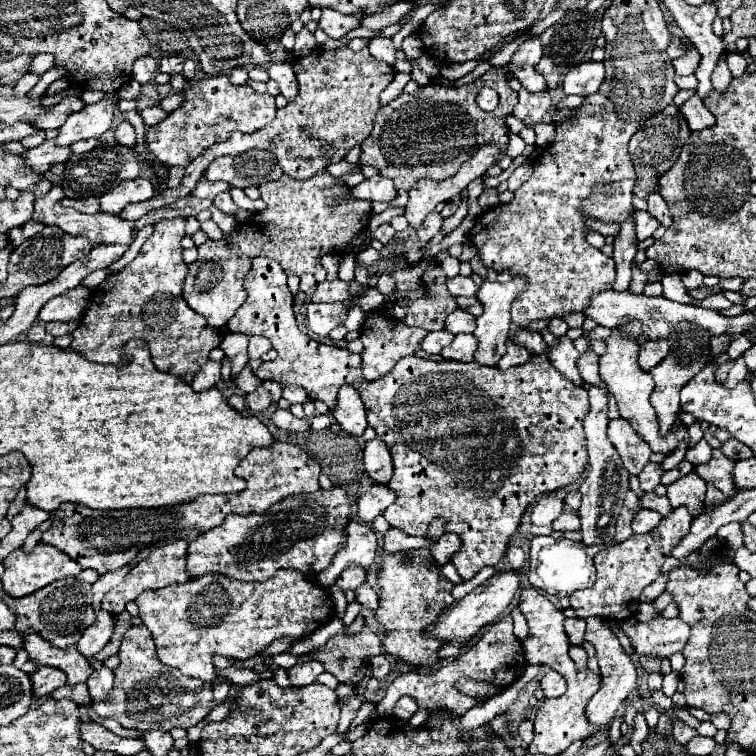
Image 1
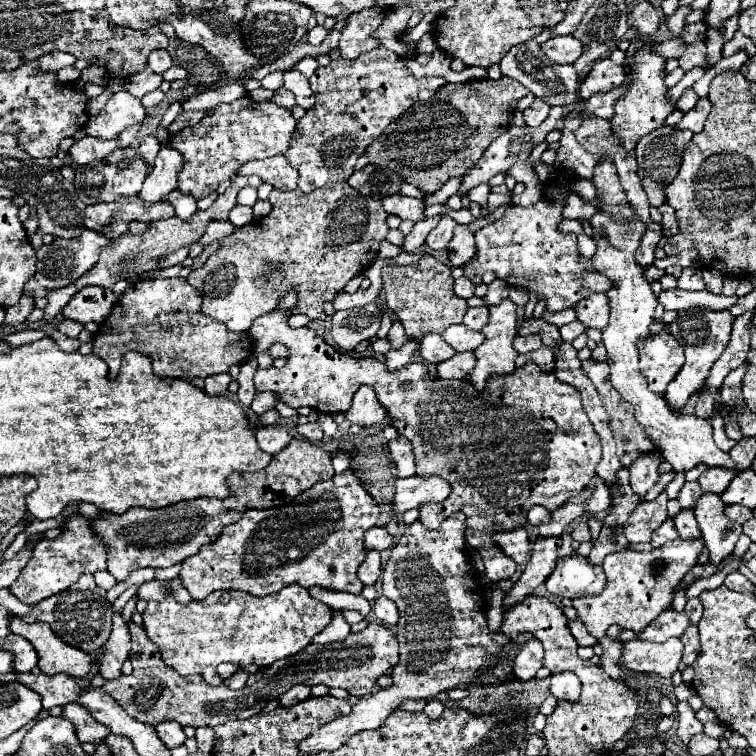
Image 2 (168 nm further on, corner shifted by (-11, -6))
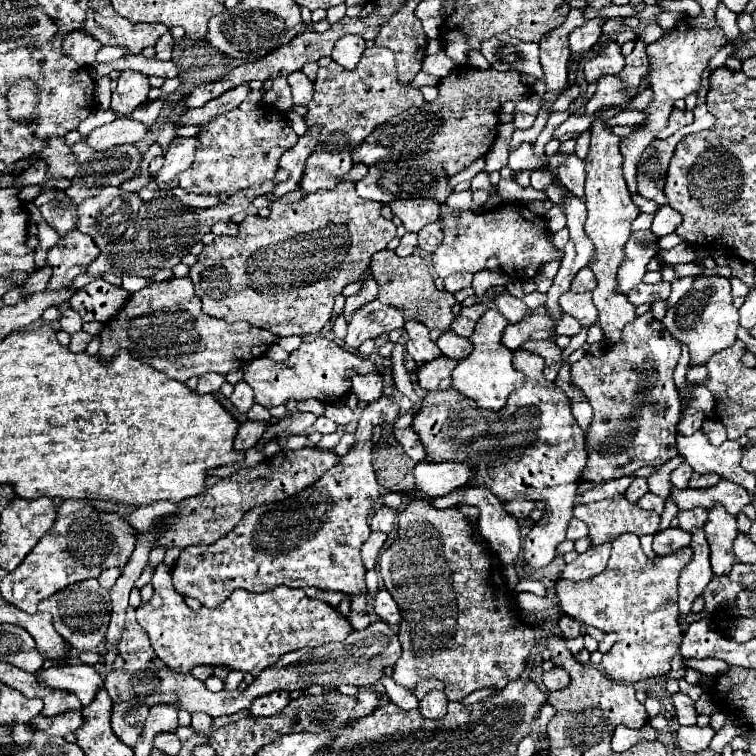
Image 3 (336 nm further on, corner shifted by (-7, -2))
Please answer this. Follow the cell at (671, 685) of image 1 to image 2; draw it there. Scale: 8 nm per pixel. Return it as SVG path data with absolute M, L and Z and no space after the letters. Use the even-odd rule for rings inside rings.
M680 701L676 705L676 709L678 709L678 731L676 731L676 735L684 745L688 745L694 735L700 735L704 731L704 725L696 719L692 707L686 701Z

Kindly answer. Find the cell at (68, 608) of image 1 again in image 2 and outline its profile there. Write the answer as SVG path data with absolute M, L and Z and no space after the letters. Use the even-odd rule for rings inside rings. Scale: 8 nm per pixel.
M82 575L72 587L66 591L52 595L36 605L28 607L28 613L22 615L24 623L34 623L34 621L46 621L50 629L60 637L64 643L72 647L80 647L86 653L94 653L98 647L102 647L110 635L110 625L112 625L112 605L106 599L106 591L100 589L94 583L92 575Z

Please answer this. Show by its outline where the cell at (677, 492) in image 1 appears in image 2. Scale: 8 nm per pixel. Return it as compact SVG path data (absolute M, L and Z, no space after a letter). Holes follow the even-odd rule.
M702 493L692 509L710 551L710 563L718 565L732 553L742 533L742 525L736 525L724 515L724 503L716 493Z

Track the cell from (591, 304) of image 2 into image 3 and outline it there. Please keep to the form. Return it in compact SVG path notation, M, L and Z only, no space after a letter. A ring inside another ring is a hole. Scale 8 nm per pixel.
M566 291L564 295L560 295L558 305L564 313L572 315L574 319L578 319L580 325L594 325L596 323L596 307L592 303L592 295L590 293L572 293Z

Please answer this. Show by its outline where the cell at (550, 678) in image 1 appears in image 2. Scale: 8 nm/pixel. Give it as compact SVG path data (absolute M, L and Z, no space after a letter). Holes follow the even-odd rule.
M568 671L552 675L550 693L560 701L576 701L576 697L580 697L580 681L574 673Z

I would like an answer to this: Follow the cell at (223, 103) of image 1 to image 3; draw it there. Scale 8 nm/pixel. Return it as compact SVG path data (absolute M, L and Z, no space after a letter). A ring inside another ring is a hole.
M262 107L254 111L232 109L204 123L202 133L198 135L200 149L196 149L196 159L190 169L180 173L178 185L196 195L234 195L256 183L274 181L282 153L292 149L298 141L288 119L278 113L280 111L274 107L270 107L270 111Z

